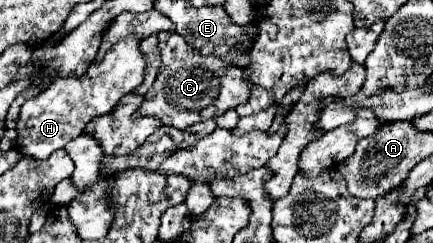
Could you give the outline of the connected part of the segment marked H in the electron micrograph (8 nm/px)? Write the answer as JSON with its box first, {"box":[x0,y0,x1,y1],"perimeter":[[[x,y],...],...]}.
{"box":[16,36,144,160],"perimeter":[[[128,36],[112,46],[100,64],[92,62],[82,78],[58,78],[42,94],[24,102],[16,124],[16,150],[36,160],[48,158],[52,152],[64,148],[72,138],[78,138],[94,116],[108,114],[118,100],[124,94],[130,94],[138,84],[142,84],[142,80],[144,56],[140,54],[140,42]]]}

